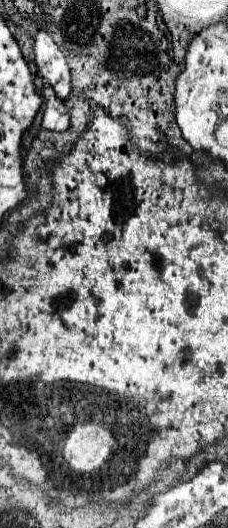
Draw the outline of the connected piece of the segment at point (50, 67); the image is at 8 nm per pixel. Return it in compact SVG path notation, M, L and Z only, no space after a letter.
M37 30L33 40L35 40L35 64L39 74L57 92L57 96L65 100L71 92L71 76L63 52L45 30Z

